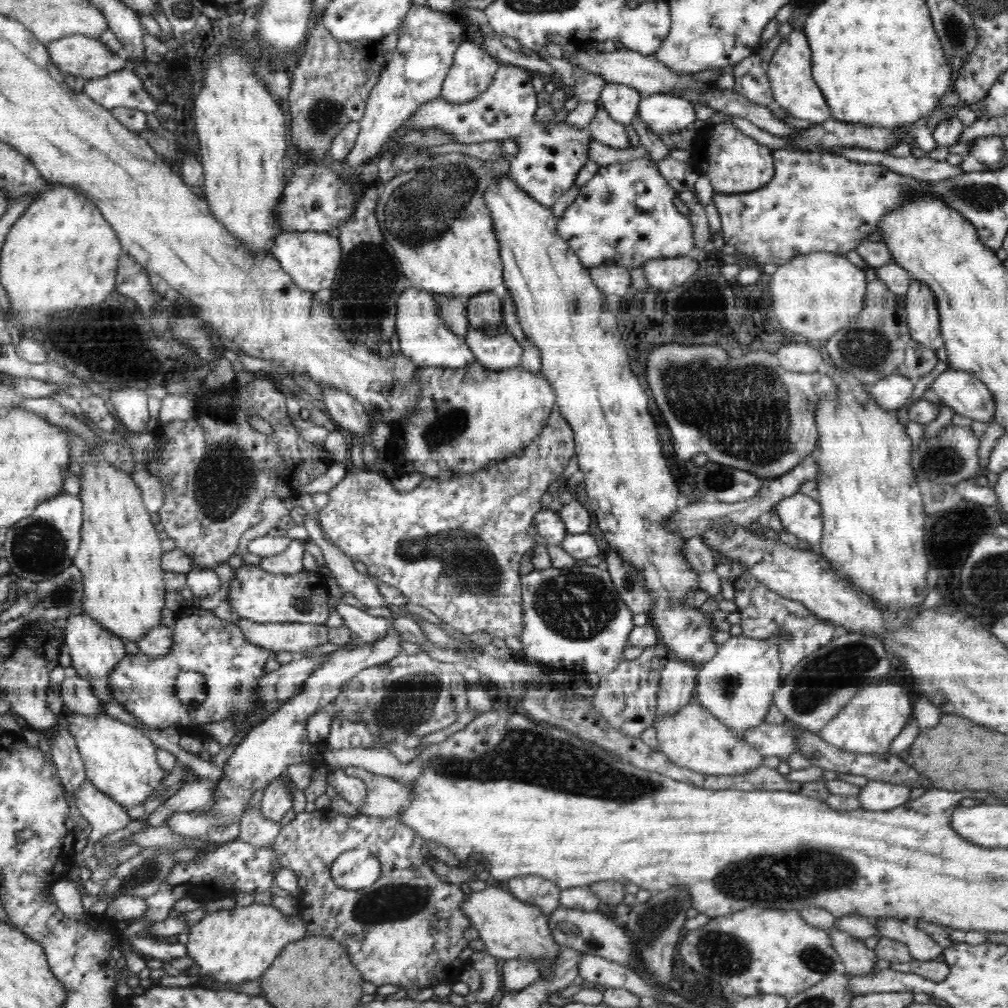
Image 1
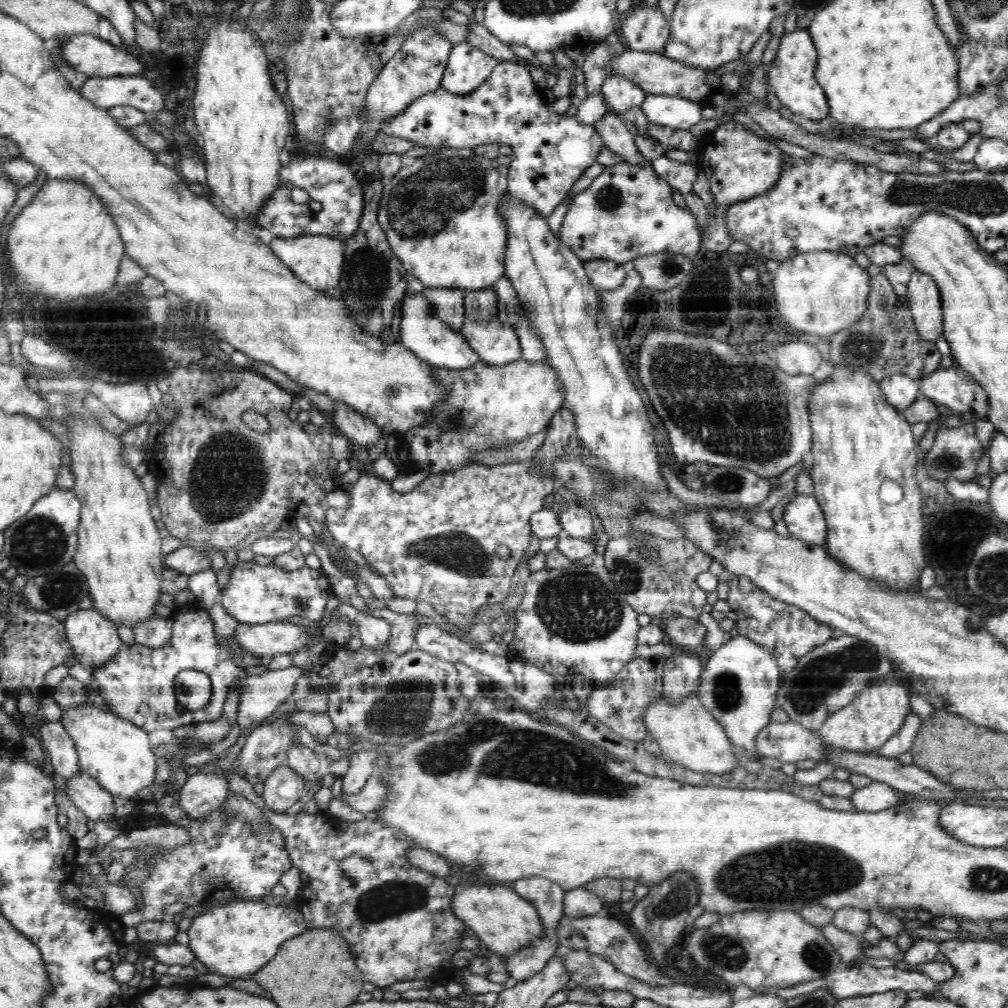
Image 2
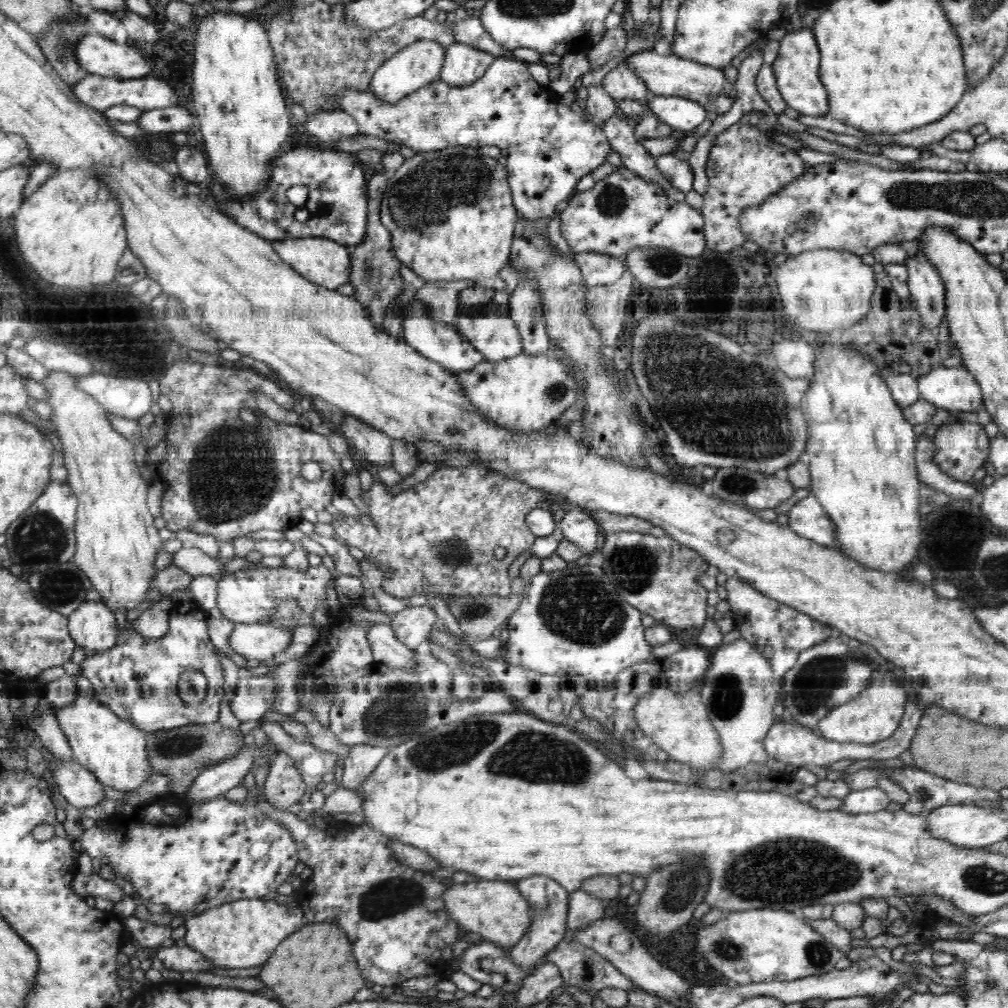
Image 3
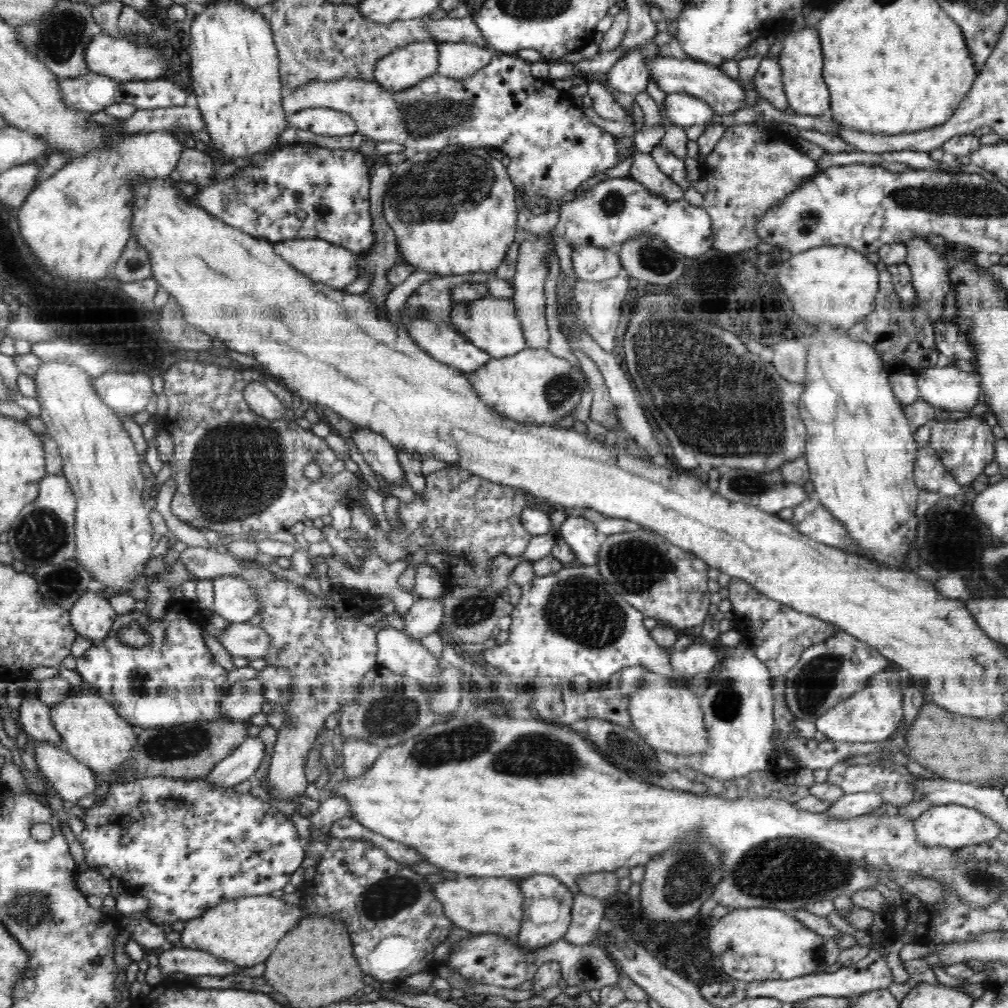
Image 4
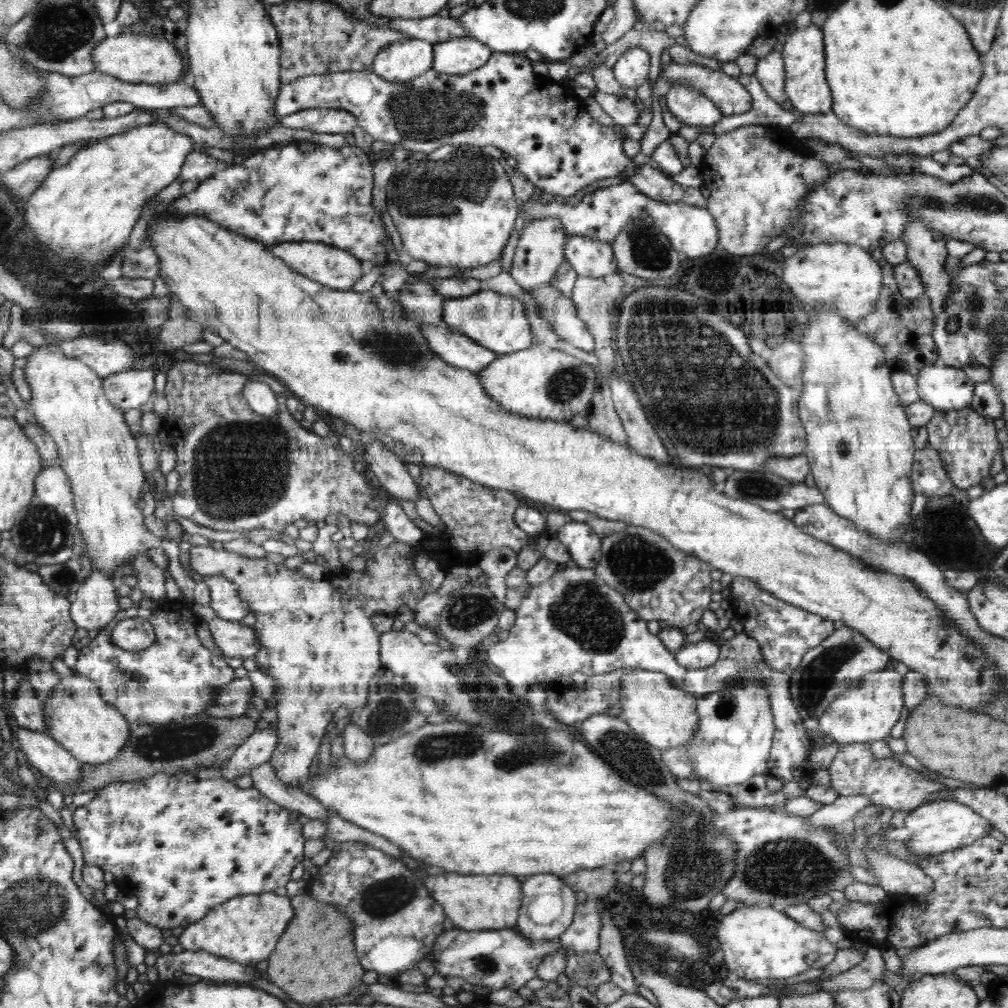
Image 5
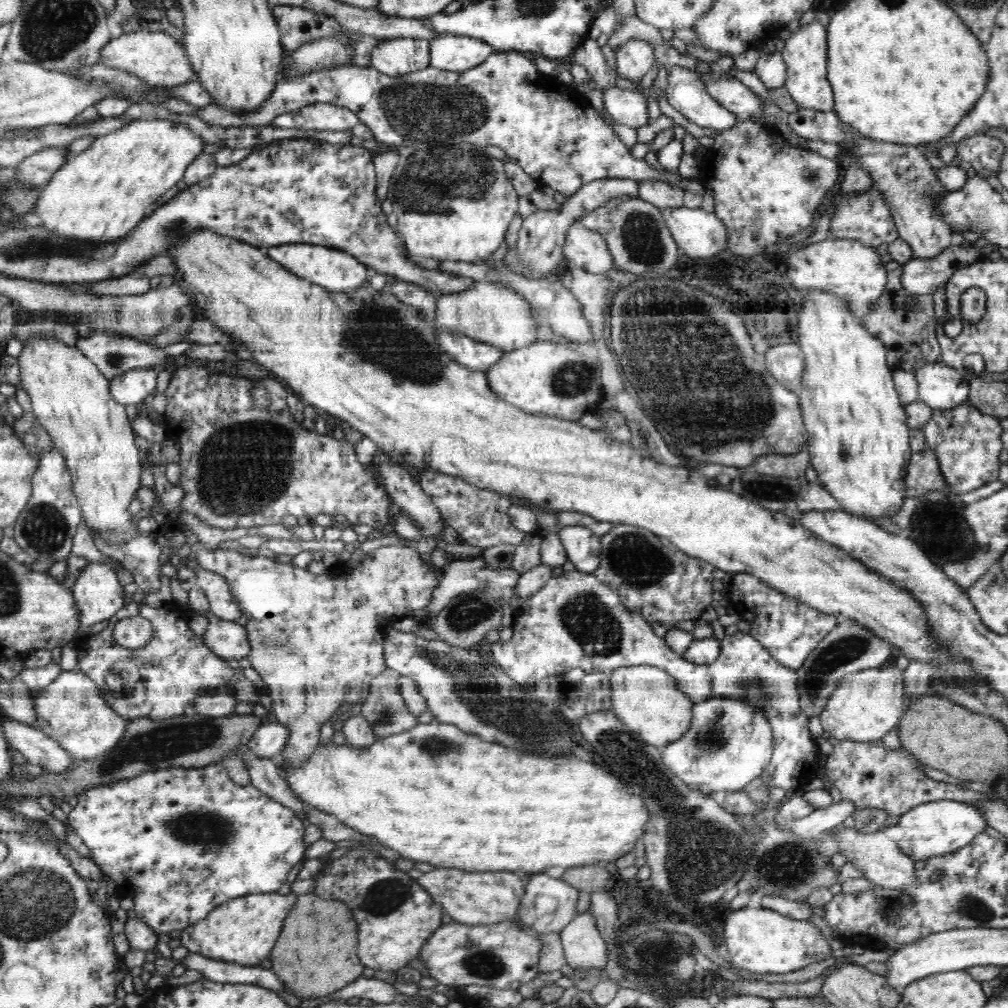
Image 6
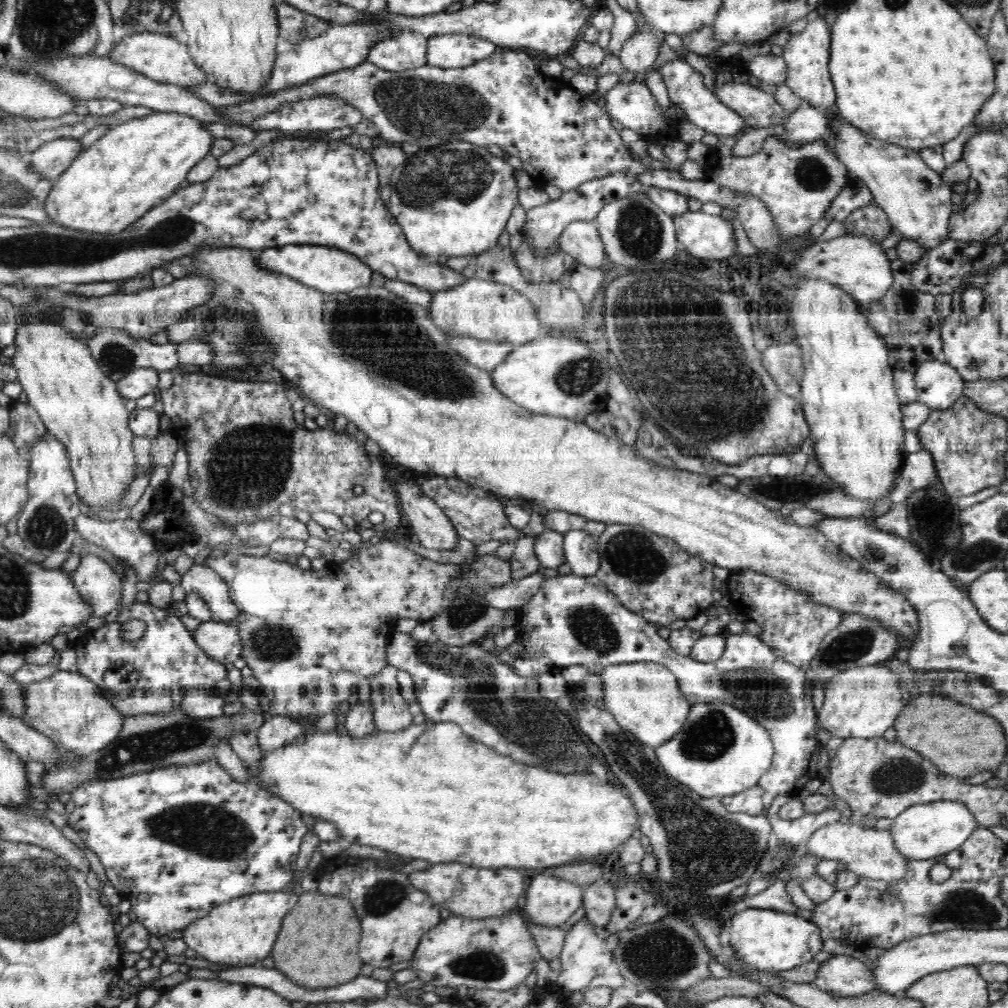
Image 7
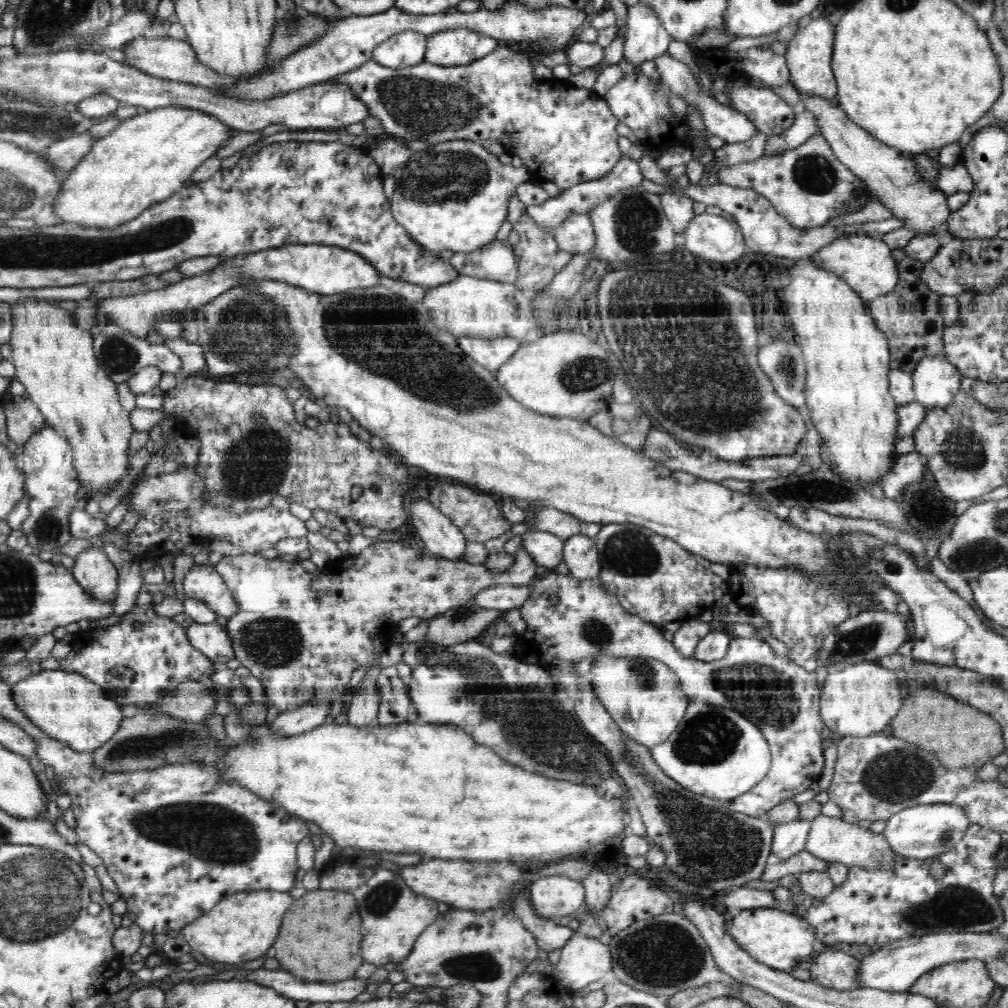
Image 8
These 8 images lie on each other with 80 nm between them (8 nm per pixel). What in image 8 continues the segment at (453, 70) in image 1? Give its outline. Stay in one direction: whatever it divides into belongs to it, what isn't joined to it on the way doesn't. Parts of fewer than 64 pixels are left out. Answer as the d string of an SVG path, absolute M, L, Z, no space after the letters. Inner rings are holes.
M446 27L428 36L425 60L440 66L474 62L496 50L500 42L470 27Z

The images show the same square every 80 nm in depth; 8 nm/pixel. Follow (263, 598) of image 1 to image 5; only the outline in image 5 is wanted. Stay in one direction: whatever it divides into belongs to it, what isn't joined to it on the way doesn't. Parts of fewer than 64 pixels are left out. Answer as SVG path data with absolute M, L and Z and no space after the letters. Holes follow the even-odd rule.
M202 576L201 579L210 591L210 606L220 618L240 621L250 612L232 581L222 576Z

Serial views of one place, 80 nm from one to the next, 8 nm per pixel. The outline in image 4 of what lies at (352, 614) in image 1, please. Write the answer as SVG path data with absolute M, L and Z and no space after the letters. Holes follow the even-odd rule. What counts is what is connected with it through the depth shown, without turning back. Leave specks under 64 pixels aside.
M383 626L377 631L377 646L376 653L377 662L386 667L395 674L404 675L409 681L420 680L424 684L428 684L432 678L436 678L442 670L438 664L438 658L430 656L424 646L420 644L419 639L411 638L410 634L406 634L403 630L397 630L394 627Z

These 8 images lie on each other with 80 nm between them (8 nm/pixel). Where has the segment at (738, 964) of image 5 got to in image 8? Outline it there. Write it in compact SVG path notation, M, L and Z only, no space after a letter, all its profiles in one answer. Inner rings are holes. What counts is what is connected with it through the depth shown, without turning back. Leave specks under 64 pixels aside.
M760 907L746 909L734 918L729 919L729 935L748 952L756 961L762 962L773 969L789 971L796 966L802 958L812 956L819 943L816 938L816 929L809 922L778 909Z

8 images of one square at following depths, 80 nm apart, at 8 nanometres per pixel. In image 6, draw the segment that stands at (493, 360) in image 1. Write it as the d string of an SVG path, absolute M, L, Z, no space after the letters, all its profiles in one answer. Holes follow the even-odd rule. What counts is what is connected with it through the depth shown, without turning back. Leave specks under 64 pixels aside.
M476 281L462 291L437 294L434 326L455 335L492 345L512 352L533 344L537 339L537 324L530 303L516 290L494 282Z

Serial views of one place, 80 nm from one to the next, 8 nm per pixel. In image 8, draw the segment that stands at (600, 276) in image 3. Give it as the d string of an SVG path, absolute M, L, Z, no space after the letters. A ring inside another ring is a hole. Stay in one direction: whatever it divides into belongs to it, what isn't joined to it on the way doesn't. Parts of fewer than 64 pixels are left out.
M571 215L558 229L555 240L561 250L574 255L588 255L596 244L595 231L589 215Z

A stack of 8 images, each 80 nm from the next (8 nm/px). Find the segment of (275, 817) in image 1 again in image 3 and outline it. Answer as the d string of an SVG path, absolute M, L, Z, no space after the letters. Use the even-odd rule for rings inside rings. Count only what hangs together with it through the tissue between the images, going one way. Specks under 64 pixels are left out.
M277 752L269 766L263 786L265 799L276 809L288 809L298 803L306 792L306 783L294 766L294 761L284 752Z

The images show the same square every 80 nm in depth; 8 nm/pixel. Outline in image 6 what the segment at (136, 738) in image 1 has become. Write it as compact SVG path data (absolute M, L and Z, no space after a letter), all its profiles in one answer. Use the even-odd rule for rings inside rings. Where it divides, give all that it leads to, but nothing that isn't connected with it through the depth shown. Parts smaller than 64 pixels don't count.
M63 671L40 692L33 692L35 726L64 748L72 759L96 758L110 753L126 735L130 723L104 701L98 686L80 671Z

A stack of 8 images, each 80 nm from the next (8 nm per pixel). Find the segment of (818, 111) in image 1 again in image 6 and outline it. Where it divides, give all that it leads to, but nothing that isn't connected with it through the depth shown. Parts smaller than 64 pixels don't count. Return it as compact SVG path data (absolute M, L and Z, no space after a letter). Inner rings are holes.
M810 22L800 27L785 40L785 46L780 51L787 64L785 86L796 104L802 108L828 112L834 108L834 94L831 83L827 79L828 48L826 26L818 22Z

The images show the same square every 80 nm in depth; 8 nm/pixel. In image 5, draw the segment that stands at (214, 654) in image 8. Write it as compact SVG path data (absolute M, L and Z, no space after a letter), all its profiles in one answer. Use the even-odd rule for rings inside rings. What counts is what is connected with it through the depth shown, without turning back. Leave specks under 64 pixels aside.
M195 602L190 603L190 607L199 619L208 623L215 646L224 658L236 657L244 660L256 656L260 644L256 642L256 631L252 627L240 621L220 618L210 605L204 606Z

